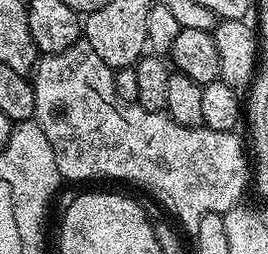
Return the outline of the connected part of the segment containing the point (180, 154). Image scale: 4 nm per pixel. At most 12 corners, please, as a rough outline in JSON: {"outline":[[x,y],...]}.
{"outline":[[81,42],[31,77],[65,181],[125,180],[194,230],[245,198],[236,132],[116,93]]}

